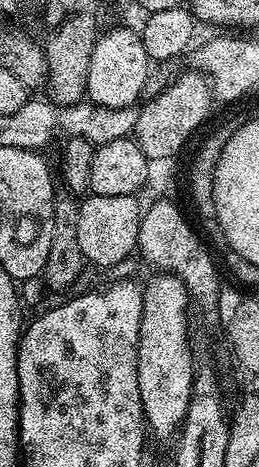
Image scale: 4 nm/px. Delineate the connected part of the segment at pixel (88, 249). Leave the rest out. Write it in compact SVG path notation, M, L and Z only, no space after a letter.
M95 193L81 198L76 219L76 239L87 263L110 271L116 263L129 261L135 256L144 212L143 206L138 206L138 200L137 196Z

